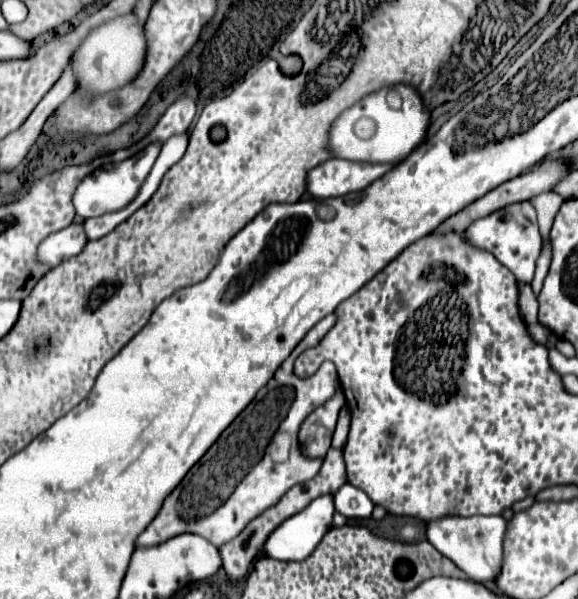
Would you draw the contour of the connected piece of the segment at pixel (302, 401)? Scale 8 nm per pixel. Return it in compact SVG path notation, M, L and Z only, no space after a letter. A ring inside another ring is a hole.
M330 314L322 318L314 328L310 328L310 332L298 344L298 348L294 348L294 352L282 362L272 380L256 394L252 404L240 414L240 418L236 418L234 424L230 424L222 432L222 436L202 456L202 460L194 464L194 468L186 474L178 490L174 490L164 500L160 514L140 534L136 546L154 546L184 532L200 534L214 546L222 546L236 538L250 520L254 520L266 508L274 506L280 500L280 496L284 496L294 484L306 482L318 474L324 458L308 458L302 452L302 446L298 442L298 428L302 426L302 420L306 420L306 416L314 412L314 408L326 404L326 400L334 396L338 374L334 364L330 366L330 362L322 362L314 376L298 378L292 374L292 366L296 356L302 354L302 350L320 344L320 340L334 326L334 322L336 316ZM280 428L296 436L296 442L292 444L290 458L282 464L276 464L270 460L266 448L274 432Z

